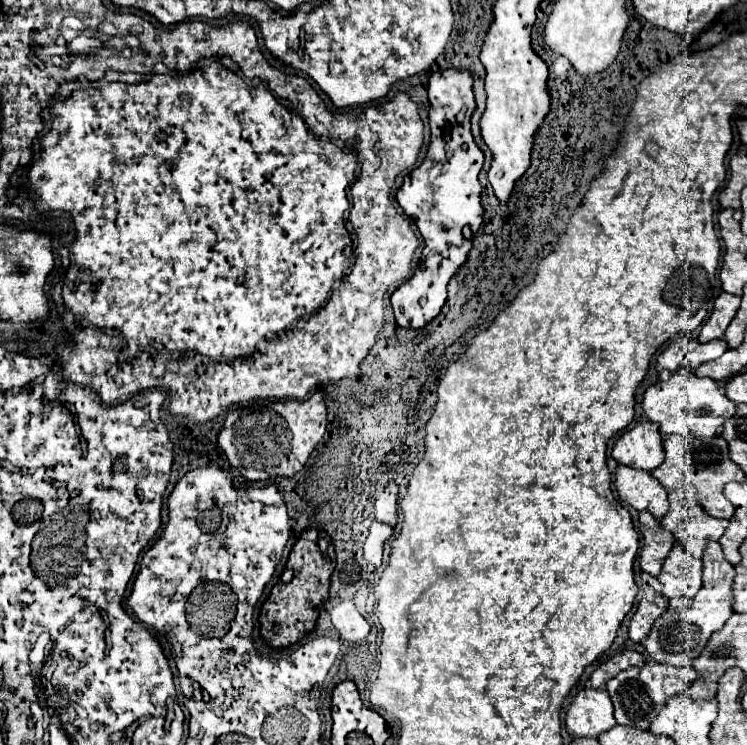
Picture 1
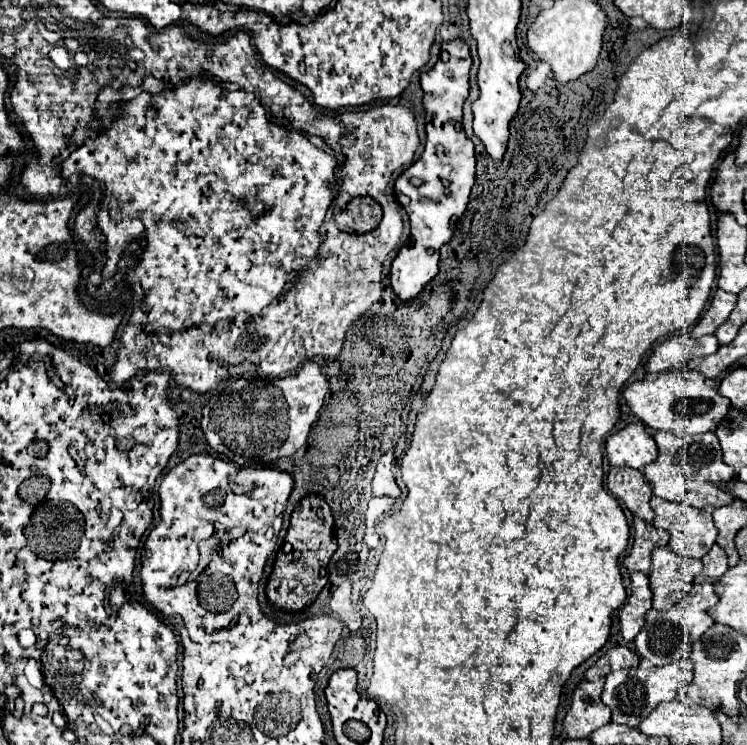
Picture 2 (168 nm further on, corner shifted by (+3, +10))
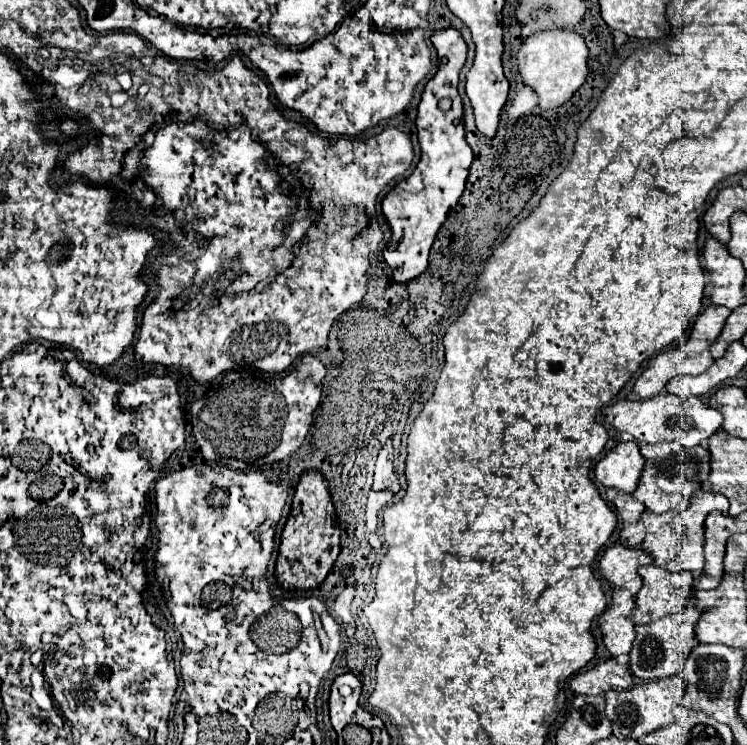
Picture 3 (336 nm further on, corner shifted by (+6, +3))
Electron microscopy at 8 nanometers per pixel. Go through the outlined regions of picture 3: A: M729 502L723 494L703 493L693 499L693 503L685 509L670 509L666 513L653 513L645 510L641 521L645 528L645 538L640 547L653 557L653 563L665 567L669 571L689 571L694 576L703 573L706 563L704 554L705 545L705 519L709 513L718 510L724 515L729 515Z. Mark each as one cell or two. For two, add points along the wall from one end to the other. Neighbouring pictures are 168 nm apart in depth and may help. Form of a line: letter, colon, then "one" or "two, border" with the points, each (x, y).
A: one

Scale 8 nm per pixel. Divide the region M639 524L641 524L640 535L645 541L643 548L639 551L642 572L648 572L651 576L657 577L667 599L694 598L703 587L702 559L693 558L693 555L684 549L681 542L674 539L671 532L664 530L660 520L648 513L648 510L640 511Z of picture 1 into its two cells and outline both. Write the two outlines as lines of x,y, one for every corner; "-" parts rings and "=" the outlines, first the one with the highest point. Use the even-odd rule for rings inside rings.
648,510
640,511
639,524
640,535
643,537
643,548
639,551
640,567
642,572
648,572
651,576
658,576
669,555
674,541
671,532
663,529
660,520
657,520
=
674,539
661,573
656,577
667,599
694,598
703,587
702,559
693,558
681,542

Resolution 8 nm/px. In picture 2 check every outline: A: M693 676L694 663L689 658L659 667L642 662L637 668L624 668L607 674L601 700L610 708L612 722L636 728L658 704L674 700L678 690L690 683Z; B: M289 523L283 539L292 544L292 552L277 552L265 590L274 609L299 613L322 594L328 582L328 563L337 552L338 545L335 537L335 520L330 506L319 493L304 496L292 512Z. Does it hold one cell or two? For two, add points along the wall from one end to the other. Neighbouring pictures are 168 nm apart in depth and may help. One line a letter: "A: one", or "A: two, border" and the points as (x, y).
A: one
B: one

